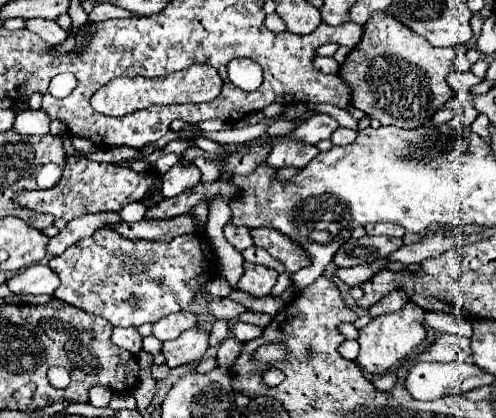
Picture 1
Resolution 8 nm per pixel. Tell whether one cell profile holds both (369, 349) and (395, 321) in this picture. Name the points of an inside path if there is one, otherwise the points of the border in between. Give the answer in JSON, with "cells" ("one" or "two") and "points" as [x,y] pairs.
{"cells":"one","points":[[386,339]]}

